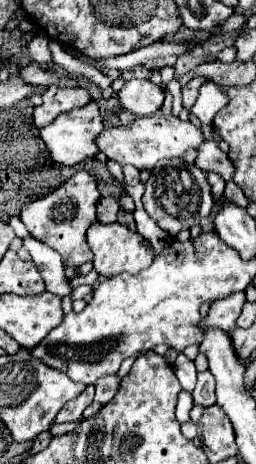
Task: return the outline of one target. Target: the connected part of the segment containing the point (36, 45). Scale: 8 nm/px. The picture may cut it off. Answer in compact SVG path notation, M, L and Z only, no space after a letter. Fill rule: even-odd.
M34 36L30 46L28 46L28 52L30 52L30 58L38 64L52 62L52 54L50 54L50 48L48 48L48 38L44 38L44 36Z

